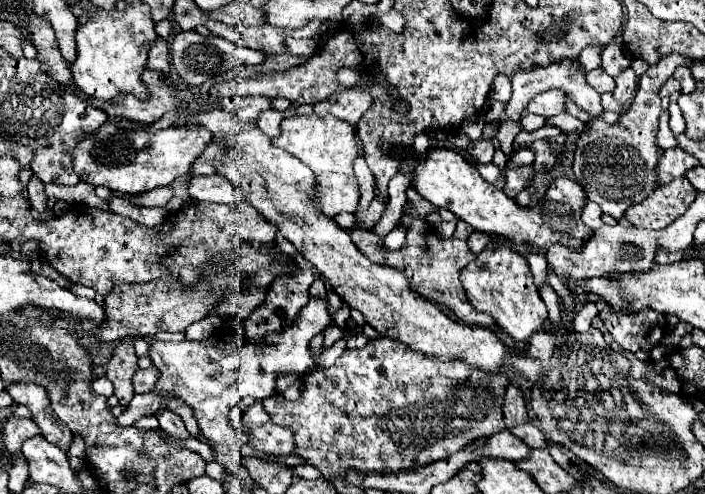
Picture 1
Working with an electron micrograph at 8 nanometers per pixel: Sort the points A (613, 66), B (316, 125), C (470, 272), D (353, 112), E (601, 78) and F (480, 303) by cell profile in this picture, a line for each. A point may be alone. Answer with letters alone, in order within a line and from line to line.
A
B
C F
D
E

